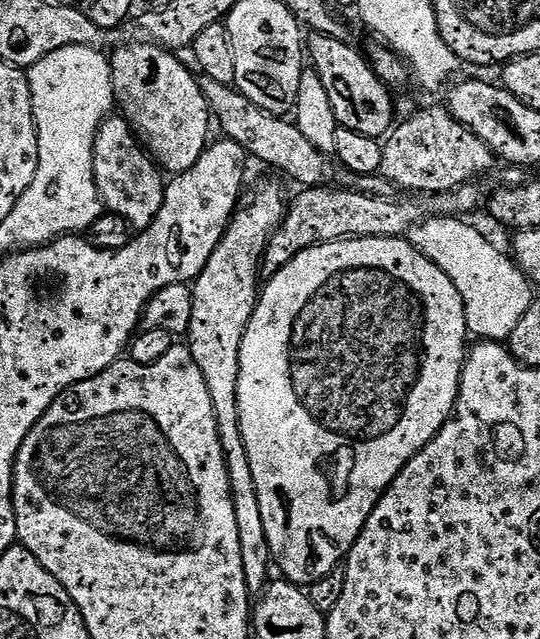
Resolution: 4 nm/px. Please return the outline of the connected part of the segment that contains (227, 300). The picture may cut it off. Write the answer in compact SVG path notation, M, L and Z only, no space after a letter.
M266 182L254 195L250 198L250 203L243 205L234 211L234 217L230 219L230 227L224 232L224 236L220 240L220 244L216 248L216 252L212 252L212 256L208 260L208 264L198 273L197 278L192 283L194 291L194 299L192 300L192 324L190 325L190 333L188 335L188 345L192 356L196 360L196 364L200 368L200 372L204 372L204 380L208 383L208 390L212 392L212 406L216 408L216 428L220 432L220 444L224 448L224 460L228 464L228 480L232 488L232 502L236 508L236 526L240 528L240 556L244 556L244 580L248 584L248 588L252 592L261 592L266 589L271 581L272 575L272 559L270 557L270 549L268 548L268 535L264 532L264 519L260 513L260 496L256 496L256 480L252 477L252 464L248 460L248 452L244 448L244 436L240 432L240 400L238 399L238 385L240 384L240 344L244 344L244 332L248 328L248 324L252 320L254 310L258 306L258 296L260 293L260 271L262 268L262 260L266 257L266 248L270 245L270 238L276 232L276 228L282 222L282 217L286 215L288 198L282 195L282 190L274 182Z

